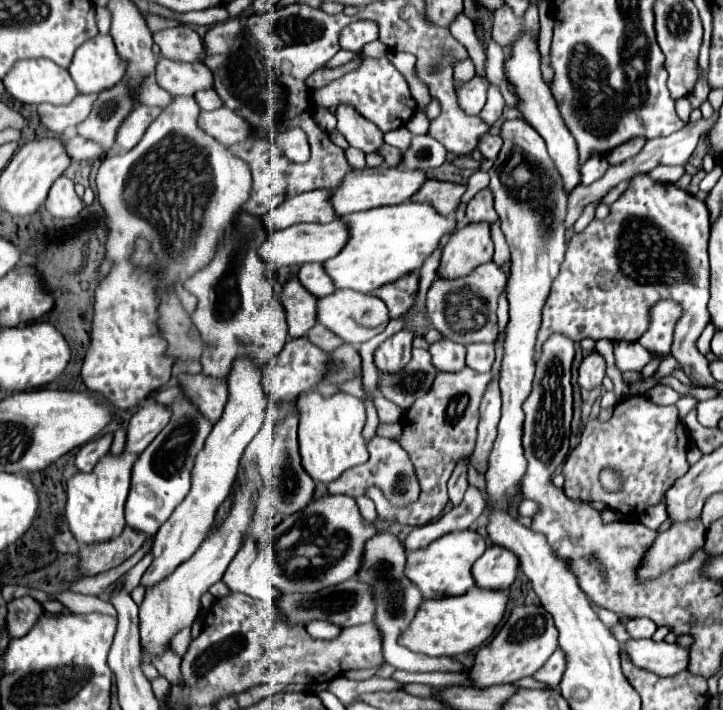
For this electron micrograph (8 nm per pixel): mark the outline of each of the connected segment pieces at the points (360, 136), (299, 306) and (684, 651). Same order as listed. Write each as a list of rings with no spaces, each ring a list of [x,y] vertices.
[[[341,103],[337,107],[337,129],[345,135],[351,147],[361,149],[363,153],[377,151],[383,145],[383,133],[379,127],[369,119],[363,119],[363,115],[357,115],[351,105]]]
[[[291,279],[281,293],[281,303],[287,313],[287,325],[289,325],[289,337],[305,337],[311,327],[317,325],[315,311],[319,297],[311,295],[297,279]]]
[[[631,639],[625,645],[625,651],[637,667],[653,671],[661,677],[671,677],[679,671],[685,671],[689,663],[689,647],[667,641]]]

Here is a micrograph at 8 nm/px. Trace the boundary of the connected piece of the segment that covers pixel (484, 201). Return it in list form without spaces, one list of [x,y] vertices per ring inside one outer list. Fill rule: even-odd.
[[[489,189],[479,191],[479,193],[467,203],[465,215],[467,215],[467,221],[469,221],[469,223],[481,223],[481,221],[485,221],[485,223],[493,225],[493,223],[499,219],[499,215],[495,215],[491,191],[489,191]]]

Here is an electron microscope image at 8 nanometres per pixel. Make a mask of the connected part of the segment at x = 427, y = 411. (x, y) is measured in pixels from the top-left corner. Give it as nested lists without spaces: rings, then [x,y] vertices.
[[[465,367],[459,373],[437,373],[437,379],[427,395],[419,397],[407,411],[403,421],[403,431],[397,437],[397,443],[407,451],[417,479],[421,493],[417,501],[409,503],[407,507],[391,507],[387,503],[387,497],[379,487],[367,487],[365,495],[375,503],[379,517],[383,519],[397,519],[401,525],[425,525],[431,519],[437,519],[445,505],[449,503],[447,495],[447,481],[451,477],[451,471],[459,457],[471,455],[475,449],[475,437],[477,437],[477,425],[479,425],[479,403],[483,399],[483,391],[487,389],[487,383],[491,379],[491,373],[477,373],[469,367]]]

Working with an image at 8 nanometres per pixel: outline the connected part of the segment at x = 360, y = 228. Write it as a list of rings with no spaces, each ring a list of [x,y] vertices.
[[[413,201],[351,213],[345,215],[345,219],[351,225],[351,237],[337,257],[325,261],[325,271],[335,287],[347,287],[361,293],[371,293],[373,289],[383,287],[383,283],[393,283],[399,275],[417,273],[425,259],[457,231],[455,217],[439,215],[435,207]]]

